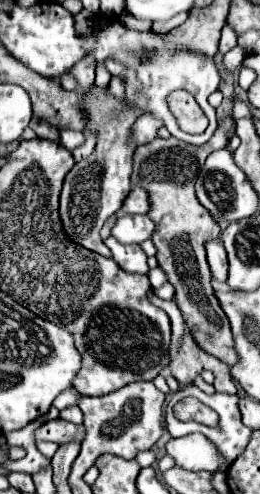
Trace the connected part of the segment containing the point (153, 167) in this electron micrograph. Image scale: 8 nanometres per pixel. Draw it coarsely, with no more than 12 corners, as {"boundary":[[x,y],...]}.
{"boundary":[[154,138],[132,184],[148,192],[156,258],[186,328],[234,366],[230,322],[204,250],[220,226],[194,194],[200,160],[224,148]]}

